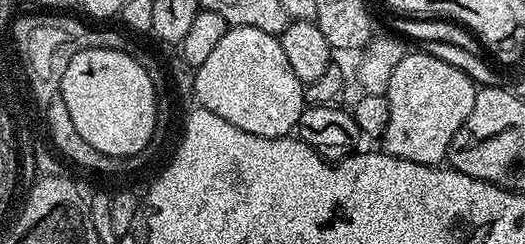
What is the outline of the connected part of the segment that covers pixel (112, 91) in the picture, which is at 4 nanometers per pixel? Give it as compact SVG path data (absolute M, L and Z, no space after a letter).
M112 48L81 50L69 58L59 86L58 99L65 102L77 134L106 156L146 153L155 130L160 97L155 94L142 59L134 60L131 55L130 51Z

